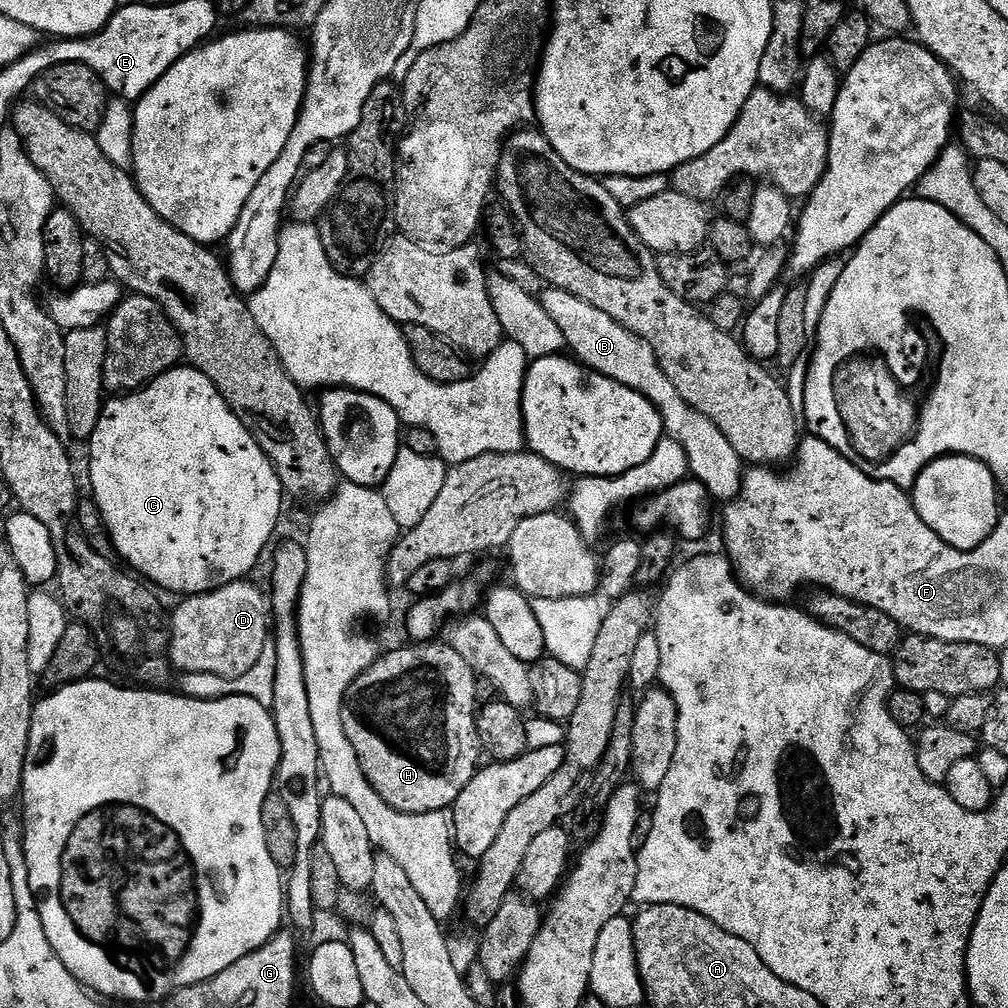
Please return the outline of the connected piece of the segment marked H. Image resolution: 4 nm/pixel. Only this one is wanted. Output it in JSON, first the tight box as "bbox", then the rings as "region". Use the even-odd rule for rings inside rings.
{"bbox":[342,642,482,814],"region":[[[412,642],[409,648],[396,648],[393,652],[377,655],[376,661],[363,672],[359,678],[352,683],[350,690],[344,699],[342,706],[342,726],[346,730],[346,738],[350,738],[350,746],[354,746],[354,754],[358,754],[358,762],[370,782],[374,786],[376,793],[386,802],[386,806],[394,806],[394,810],[405,812],[406,814],[426,814],[427,812],[444,812],[451,809],[456,803],[458,794],[470,786],[470,782],[476,777],[478,769],[481,767],[482,749],[478,730],[476,729],[476,714],[478,703],[476,704],[476,684],[478,677],[470,666],[447,642]]]}

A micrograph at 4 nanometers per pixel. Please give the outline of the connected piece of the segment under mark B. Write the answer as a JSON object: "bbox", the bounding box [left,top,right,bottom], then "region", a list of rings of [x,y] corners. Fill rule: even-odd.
{"bbox":[543,286,746,502],"region":[[[548,286],[543,290],[544,309],[546,314],[550,314],[550,318],[554,318],[558,330],[562,330],[567,351],[590,370],[606,378],[614,378],[614,382],[622,382],[622,386],[630,386],[630,390],[638,390],[638,394],[642,394],[656,407],[664,423],[665,433],[685,448],[689,473],[702,486],[706,486],[713,501],[731,502],[737,499],[746,471],[744,461],[740,459],[734,446],[730,446],[726,434],[722,434],[722,430],[718,430],[718,426],[714,426],[714,422],[710,422],[706,414],[698,414],[698,410],[690,407],[682,394],[674,390],[674,382],[666,378],[654,350],[650,350],[647,342],[614,322],[610,314],[594,310],[590,302],[574,298],[574,294],[561,288]]]}

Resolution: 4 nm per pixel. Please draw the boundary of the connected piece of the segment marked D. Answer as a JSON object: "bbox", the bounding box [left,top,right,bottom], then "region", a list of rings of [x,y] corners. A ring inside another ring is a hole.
{"bbox":[167,579,274,680],"region":[[[247,579],[235,580],[212,592],[203,592],[201,596],[190,596],[181,599],[176,613],[170,616],[170,639],[167,657],[175,671],[183,674],[218,674],[227,680],[238,678],[262,658],[262,650],[270,646],[270,629],[274,624],[272,605],[269,597],[260,588],[248,584]]]}

